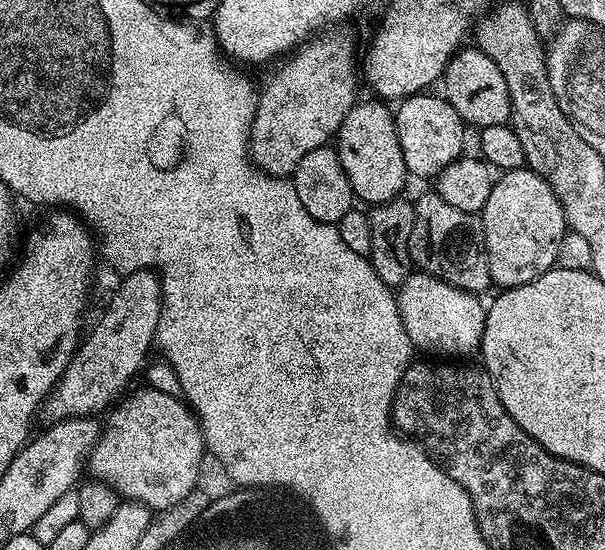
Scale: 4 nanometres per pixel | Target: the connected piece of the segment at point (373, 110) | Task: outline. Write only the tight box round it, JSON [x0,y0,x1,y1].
[335,102,409,205]

